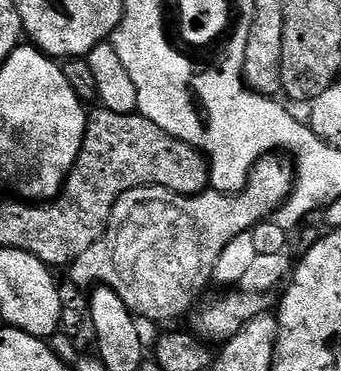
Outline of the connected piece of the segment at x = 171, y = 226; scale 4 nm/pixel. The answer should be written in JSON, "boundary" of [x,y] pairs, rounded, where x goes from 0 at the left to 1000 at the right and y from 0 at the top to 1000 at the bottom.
{"boundary":[[[804,410],[780,415],[777,423],[765,426],[751,445],[742,447],[742,458],[730,466],[730,493],[718,501],[716,512],[689,523],[666,523],[622,507],[598,512],[592,523],[516,523],[490,507],[466,507],[463,501],[396,507],[384,518],[372,518],[361,526],[361,531],[337,550],[331,580],[320,588],[320,617],[311,620],[299,642],[279,658],[267,658],[267,668],[255,668],[255,679],[243,679],[243,690],[223,695],[211,717],[199,720],[199,757],[208,757],[240,776],[311,771],[314,776],[326,776],[361,806],[361,811],[367,811],[372,830],[393,852],[428,857],[431,863],[443,863],[463,873],[507,868],[516,857],[537,854],[540,846],[587,809],[589,790],[610,776],[613,757],[625,749],[625,725],[639,725],[648,693],[654,690],[654,668],[666,668],[666,658],[677,658],[677,647],[689,647],[689,636],[733,628],[757,598],[798,590],[804,580],[809,580],[801,574],[845,539],[848,520],[859,512],[859,474],[865,477],[862,439],[850,434],[845,423]]]}

